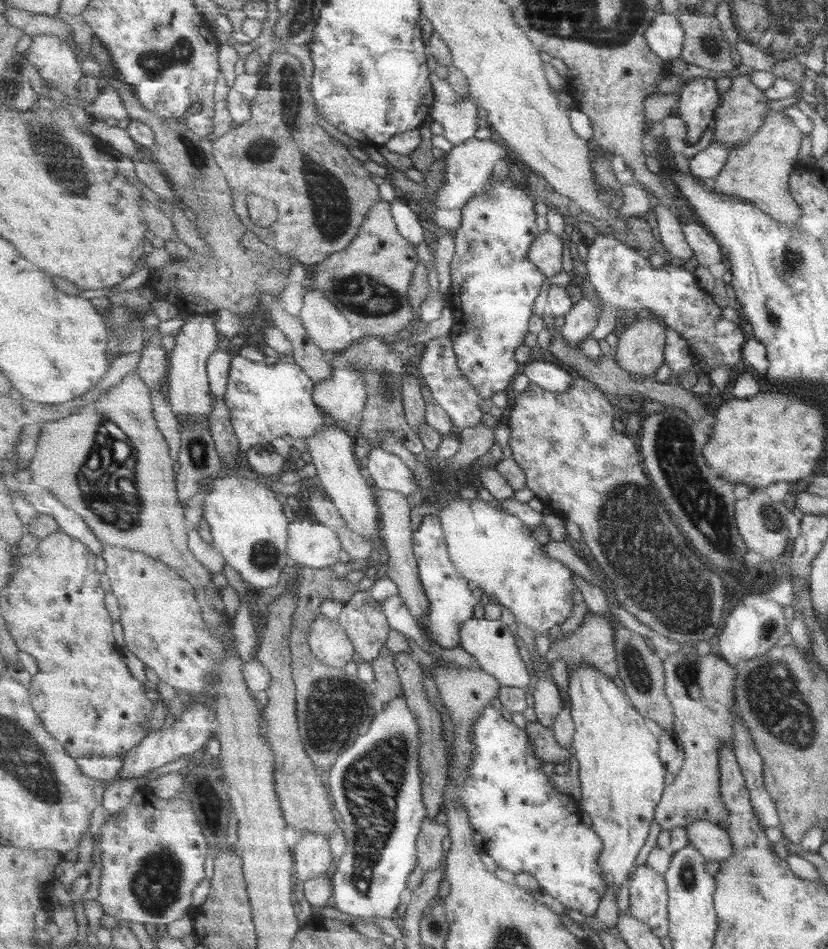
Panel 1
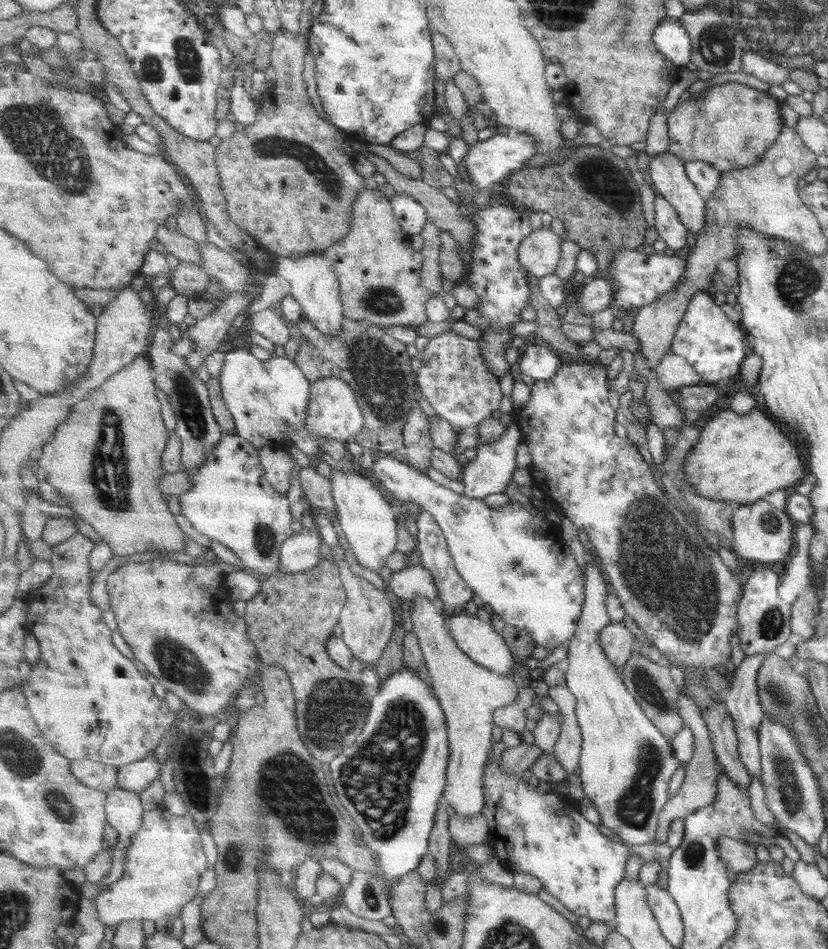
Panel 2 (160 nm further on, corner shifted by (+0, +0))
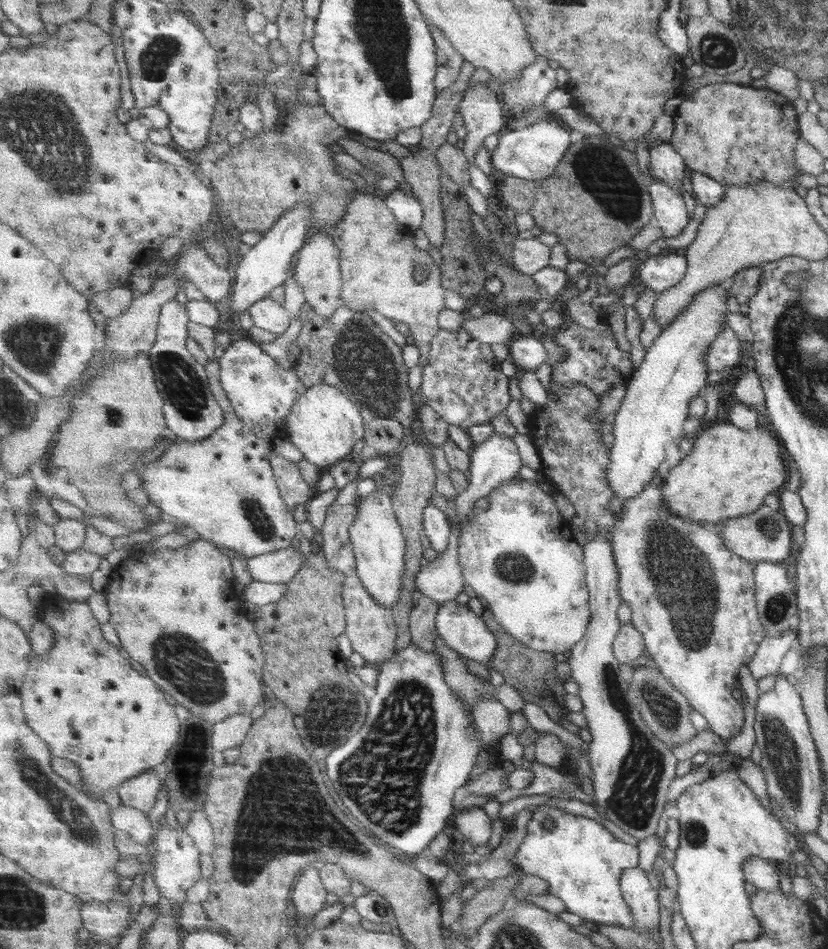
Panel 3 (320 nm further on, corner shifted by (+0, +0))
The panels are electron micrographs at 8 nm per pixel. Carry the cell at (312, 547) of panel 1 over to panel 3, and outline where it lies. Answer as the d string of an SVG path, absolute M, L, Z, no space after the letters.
M289 547L266 555L246 558L254 580L270 583L289 583L301 570L306 558L298 548Z

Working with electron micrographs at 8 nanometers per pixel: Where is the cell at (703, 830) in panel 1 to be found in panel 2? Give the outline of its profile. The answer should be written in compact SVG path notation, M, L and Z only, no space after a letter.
M726 836L718 838L719 856L728 871L735 873L747 872L755 864L754 846Z

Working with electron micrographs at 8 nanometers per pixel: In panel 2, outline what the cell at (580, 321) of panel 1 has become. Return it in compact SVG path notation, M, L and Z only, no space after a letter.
M603 277L592 278L585 281L577 305L582 306L584 309L582 312L592 319L597 312L610 306L613 299L614 286Z

